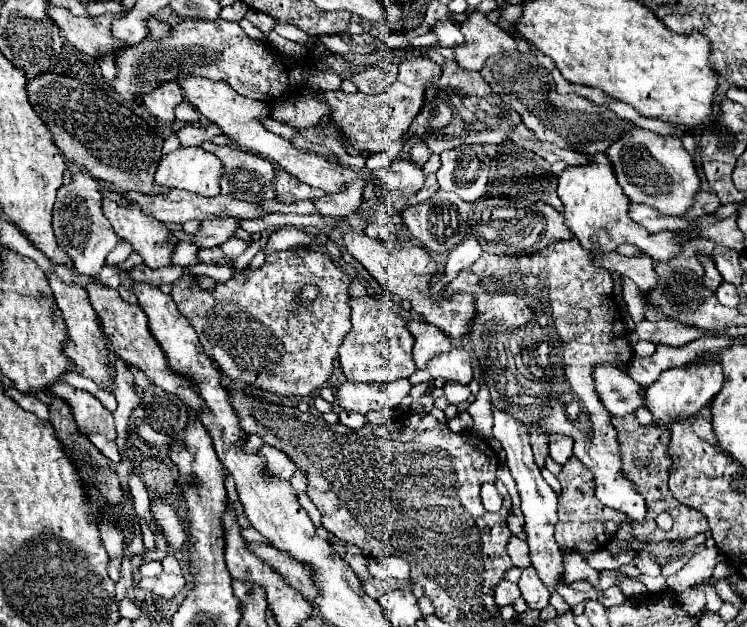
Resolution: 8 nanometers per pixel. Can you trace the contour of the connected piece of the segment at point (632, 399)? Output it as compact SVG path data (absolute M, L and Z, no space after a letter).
M597 364L593 368L593 380L601 404L613 416L633 414L643 404L639 384L613 364Z

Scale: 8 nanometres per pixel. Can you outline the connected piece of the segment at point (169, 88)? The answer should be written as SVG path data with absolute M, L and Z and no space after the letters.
M175 82L171 84L161 84L155 88L145 100L145 108L159 120L173 124L175 122L175 106L183 100L183 88Z

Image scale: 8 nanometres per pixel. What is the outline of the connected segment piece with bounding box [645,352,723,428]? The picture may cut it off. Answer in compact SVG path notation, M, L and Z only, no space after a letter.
M703 352L699 354L691 364L681 366L681 368L669 368L665 370L649 388L647 388L647 408L651 410L655 418L655 426L665 426L669 428L671 416L693 416L697 414L711 398L719 394L723 386L723 370L715 354Z

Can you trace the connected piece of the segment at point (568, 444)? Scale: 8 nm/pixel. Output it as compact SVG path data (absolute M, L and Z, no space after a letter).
M551 434L549 436L549 456L557 464L565 464L573 456L573 440L571 440L571 436Z

